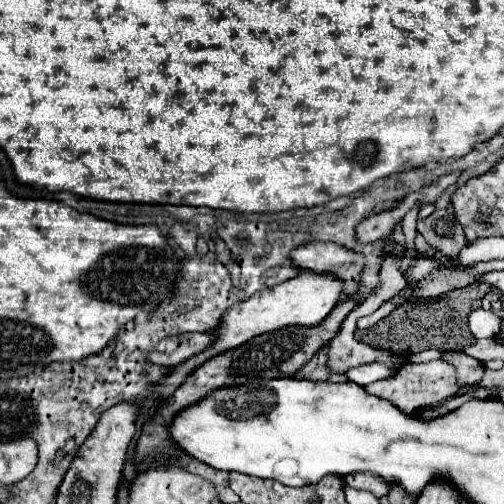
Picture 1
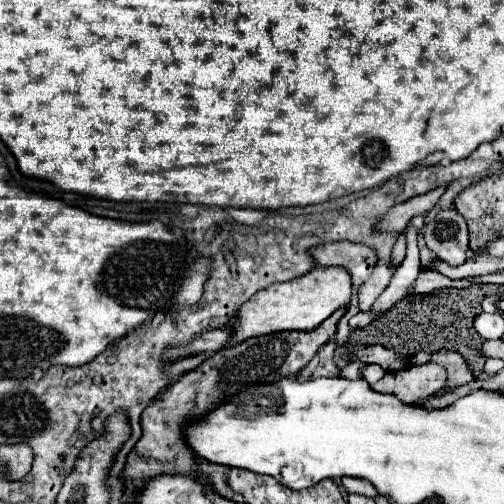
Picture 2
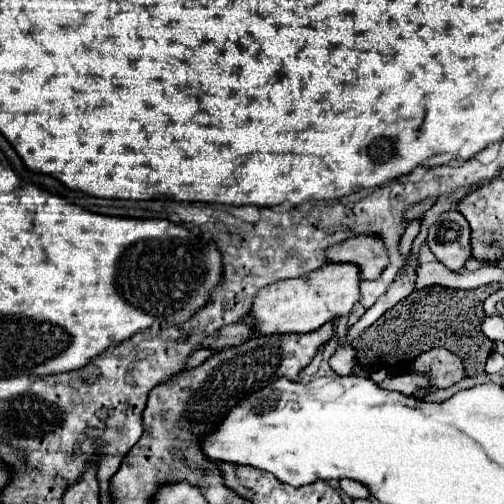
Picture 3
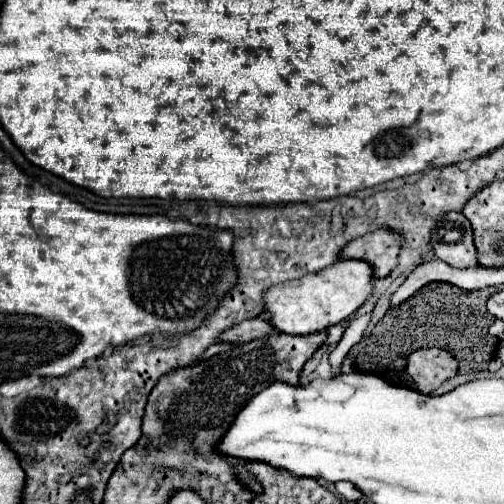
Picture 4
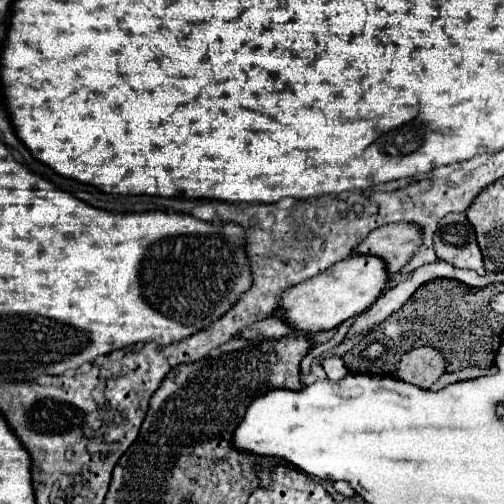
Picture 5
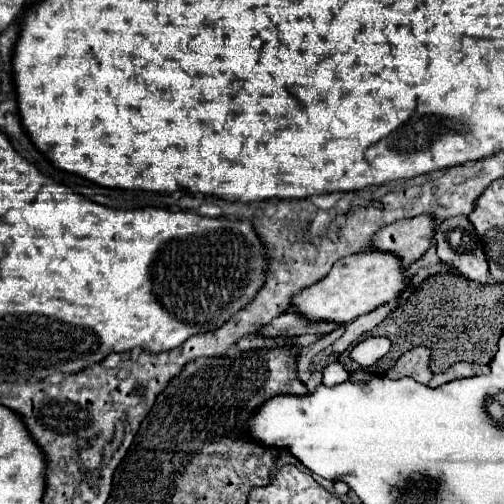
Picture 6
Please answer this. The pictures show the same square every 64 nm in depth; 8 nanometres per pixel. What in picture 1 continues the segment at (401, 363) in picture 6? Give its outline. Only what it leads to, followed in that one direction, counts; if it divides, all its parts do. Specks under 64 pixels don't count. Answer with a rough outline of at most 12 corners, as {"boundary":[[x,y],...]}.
{"boundary":[[444,352],[458,370],[462,388],[476,386],[486,372],[480,360],[464,352]]}

